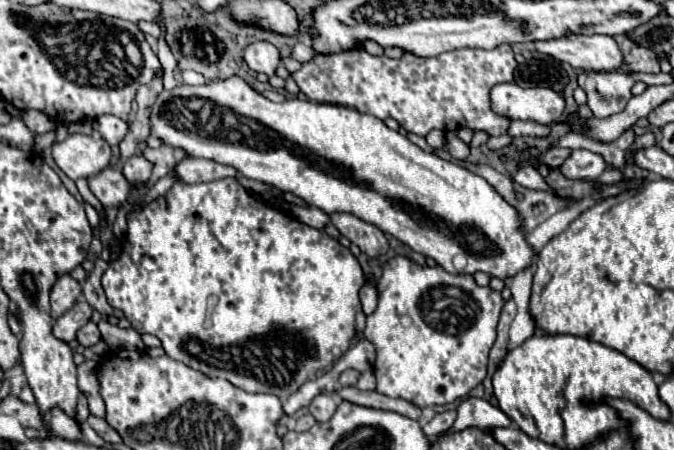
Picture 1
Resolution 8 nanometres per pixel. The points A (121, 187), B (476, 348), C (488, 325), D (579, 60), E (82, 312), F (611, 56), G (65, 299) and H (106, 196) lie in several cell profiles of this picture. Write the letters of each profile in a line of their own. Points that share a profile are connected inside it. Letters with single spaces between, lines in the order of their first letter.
A H
B C
D F
E
G

